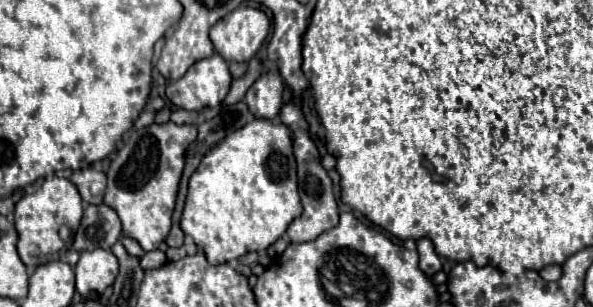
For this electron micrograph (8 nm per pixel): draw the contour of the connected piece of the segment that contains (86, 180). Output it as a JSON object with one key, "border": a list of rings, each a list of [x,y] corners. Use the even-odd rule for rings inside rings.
{"border":[[[84,168],[76,170],[70,176],[70,182],[76,184],[82,200],[86,204],[102,204],[104,198],[104,186],[106,186],[106,174],[94,168]]]}

